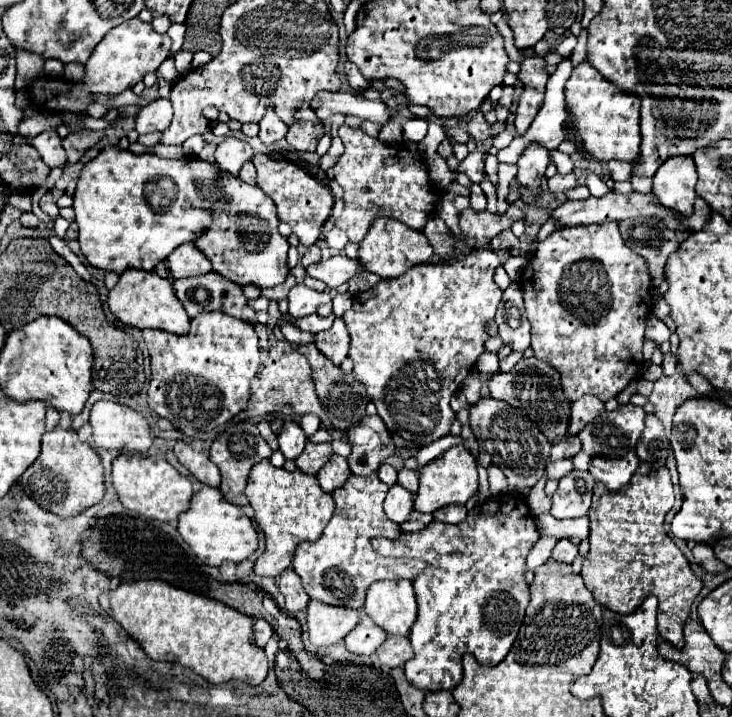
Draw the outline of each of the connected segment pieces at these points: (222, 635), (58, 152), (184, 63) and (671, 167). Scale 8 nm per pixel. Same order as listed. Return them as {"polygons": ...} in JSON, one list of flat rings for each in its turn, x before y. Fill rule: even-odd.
{"polygons":[[[139,580,119,584,115,590,107,590,99,596,103,610,117,622,121,628,145,650,151,660,177,662,185,668,191,668,195,674,203,676,213,684,223,684,229,680,241,680,247,684,261,684,267,676,267,656,263,648,255,644,253,638,253,618,229,608,213,598,199,596,181,588,171,586,165,580]],[[47,130,39,136,35,136,31,140,31,146,35,146,35,150,39,152,41,160,49,166,49,168,63,168,67,164,67,156,65,150,61,146,61,138,57,136,55,130]],[[179,51,175,56,174,56,174,62,175,62,175,67,176,70,179,73,184,72,187,69,190,69,191,63,192,63,192,57,193,54,187,51]],[[675,156,659,166,653,176,653,194,663,202,663,206,683,214,693,214,695,202,695,182,697,172,691,156]]]}

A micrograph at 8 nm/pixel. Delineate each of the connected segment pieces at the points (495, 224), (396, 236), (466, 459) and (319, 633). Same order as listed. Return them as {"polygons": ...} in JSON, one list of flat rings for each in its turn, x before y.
{"polygons":[[[509,204,505,216,489,214,487,210,473,212,471,208,467,208,459,214,459,226,465,234,465,244,473,246,473,248,489,244,499,232,511,228,511,224,515,220,523,220,523,212,515,204]],[[379,218,379,222,371,226,367,238,361,242,359,248,359,262,365,266,365,270,381,278,397,278,405,274,409,268,417,264,425,264,431,258,433,258,433,250,427,238,423,238,423,232,407,230,401,222,391,222,389,218]],[[453,446,445,450,441,456,421,466,417,472,419,472,419,490,415,494,413,508,423,514,435,512,437,508,447,506,447,504,465,504,477,492,477,486,479,486,475,458,463,446]],[[311,600,307,606,309,640,315,646,331,646,343,640,361,620,361,612,345,606,329,606]]]}

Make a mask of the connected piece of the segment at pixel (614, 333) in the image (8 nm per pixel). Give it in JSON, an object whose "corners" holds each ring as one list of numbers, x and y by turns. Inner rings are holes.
{"corners":[[617,222,563,226,537,244,535,256,527,262,519,280,531,322,531,348,535,358,547,362,561,374,561,388,569,402,575,402,585,394,607,402,621,394,643,370,623,368,623,362,643,362,641,348,645,340,645,322,651,312,651,276,647,274,647,266,625,246]]}

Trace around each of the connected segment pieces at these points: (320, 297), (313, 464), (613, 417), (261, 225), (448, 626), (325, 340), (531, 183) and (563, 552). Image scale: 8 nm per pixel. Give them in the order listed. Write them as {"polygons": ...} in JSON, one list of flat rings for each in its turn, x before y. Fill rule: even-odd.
{"polygons":[[[297,284,289,292,289,314,293,318,303,318,307,314,313,314,319,304,325,302,325,294,319,294,305,284]],[[307,442,305,450,295,460,295,464,297,464,297,468,301,472,317,474,317,470,331,458,331,454,333,454,331,444,313,444,313,442]],[[633,404,619,406,613,412,601,412,593,424,587,424,579,432,583,452,591,458,619,458,635,450,637,440,643,432,643,420,643,408]],[[223,172,219,178,219,196,221,196,221,200,213,206,213,214,215,214,213,228,195,240,195,246,199,246,199,250,211,260,213,272,229,278,231,282,235,282,239,286,253,284,257,288,271,288,271,286,281,284,289,274,287,240,277,230,279,218,275,214,275,204,271,202,271,198,267,198,259,186,245,184,239,178,227,178,227,174,223,174]],[[499,494,491,496,483,504,477,504,469,510,467,518,459,524,445,524,433,520,419,532,401,534,395,540,373,538,371,544,383,556,407,556,419,558,427,568,413,580,417,594,417,620,411,628,409,640,415,650,415,658,405,662,405,676,413,686,431,692,431,690,453,690,463,678,461,658,471,652,479,664,497,666,513,646,517,632,525,618,525,608,529,604,529,584,525,582,525,558,533,544,539,540,535,518,527,506,525,498,519,494]],[[337,318,333,322,333,326,329,330,323,330,317,334,317,340,315,340,315,346,321,350,321,354,325,354,331,362,335,364,341,364,345,358,347,358,347,352,349,352,349,332,347,332,347,326,341,318]],[[531,144,523,152,519,162,517,162,517,166,519,166,517,182,519,182,519,186,523,186,531,194,539,196,539,192,541,192,541,178,545,174,547,164,549,164,549,152,543,146,539,146,539,144]],[[562,539,555,545,551,557,560,562,573,562,577,556,578,545,576,547,569,539]]]}

